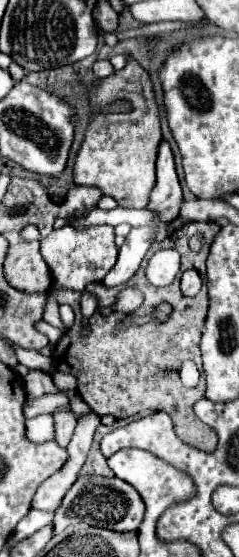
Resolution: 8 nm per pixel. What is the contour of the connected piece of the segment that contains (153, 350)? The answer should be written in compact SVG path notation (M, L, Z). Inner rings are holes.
M190 222L184 224L180 230L172 230L170 238L162 240L162 242L154 242L154 250L156 248L178 248L180 256L182 256L182 272L188 268L194 268L200 272L202 276L202 290L194 296L194 298L186 298L180 292L180 278L176 278L170 286L166 288L156 288L150 282L146 282L144 276L144 268L146 264L140 266L140 270L134 274L134 278L126 284L132 288L138 288L144 294L144 302L142 306L134 312L134 314L152 314L162 302L168 302L174 310L172 314L164 320L164 322L148 322L144 326L132 326L128 330L118 330L116 324L118 320L124 316L119 312L111 312L106 318L100 316L102 306L109 306L114 303L118 293L119 286L115 288L104 288L100 286L100 282L88 284L84 292L92 294L98 298L98 309L92 318L90 318L90 336L82 336L80 328L82 328L82 314L80 314L80 298L84 292L74 292L74 290L60 290L56 294L60 304L68 304L74 308L76 320L72 324L72 328L58 340L58 344L52 350L52 358L54 358L54 370L58 372L66 372L66 374L74 374L78 380L78 394L82 396L82 400L98 414L98 416L112 416L116 420L134 416L142 410L162 410L168 412L174 420L174 430L176 434L190 446L204 450L204 452L212 452L216 448L216 432L212 428L208 428L204 422L200 422L196 418L196 414L192 412L194 402L198 402L200 398L204 398L204 378L200 378L200 384L196 388L186 388L178 376L180 366L186 360L196 362L198 370L202 370L202 360L200 360L200 334L204 328L204 320L206 320L206 312L208 312L208 294L206 294L206 256L208 256L208 244L214 240L214 236L218 234L220 226L216 222ZM194 234L202 234L204 236L204 244L200 250L192 250L188 246L190 238Z

